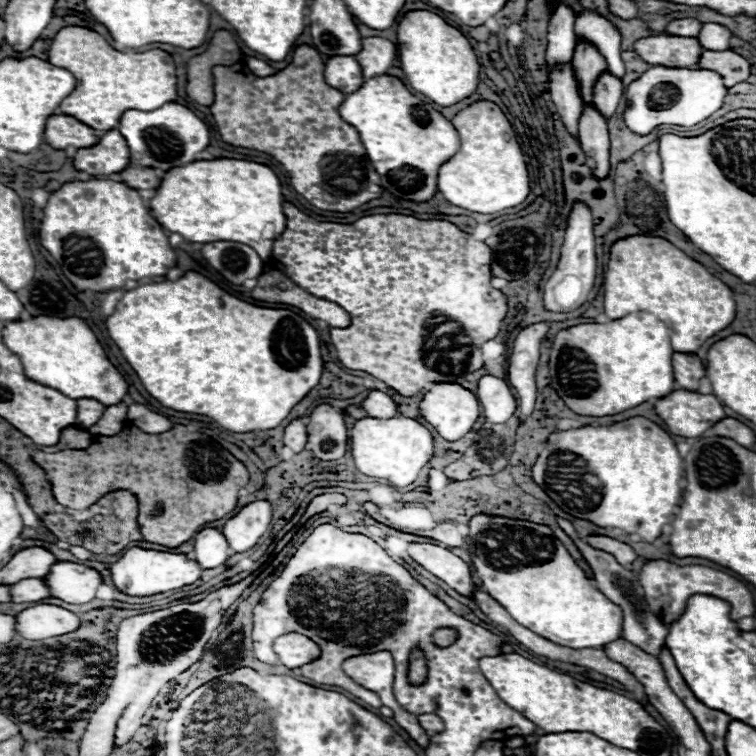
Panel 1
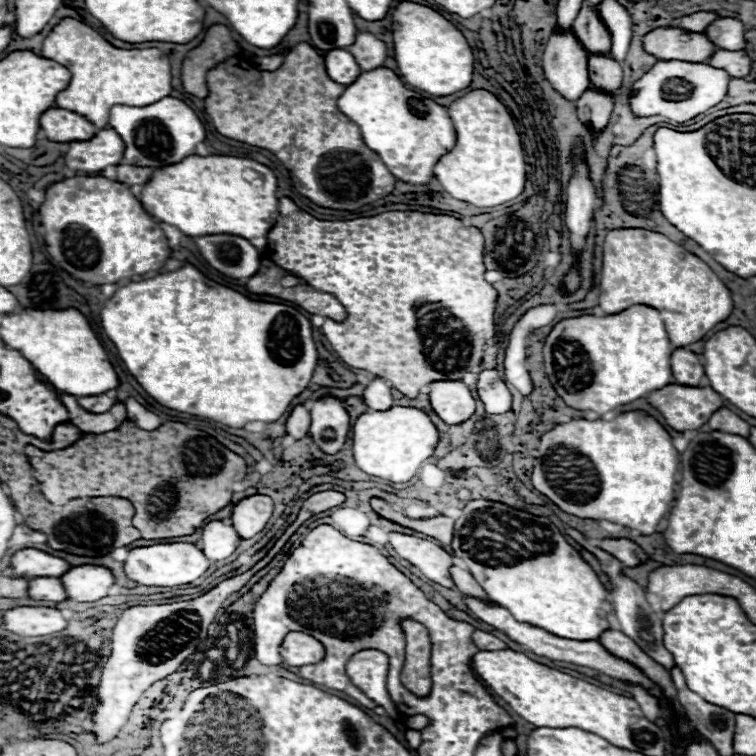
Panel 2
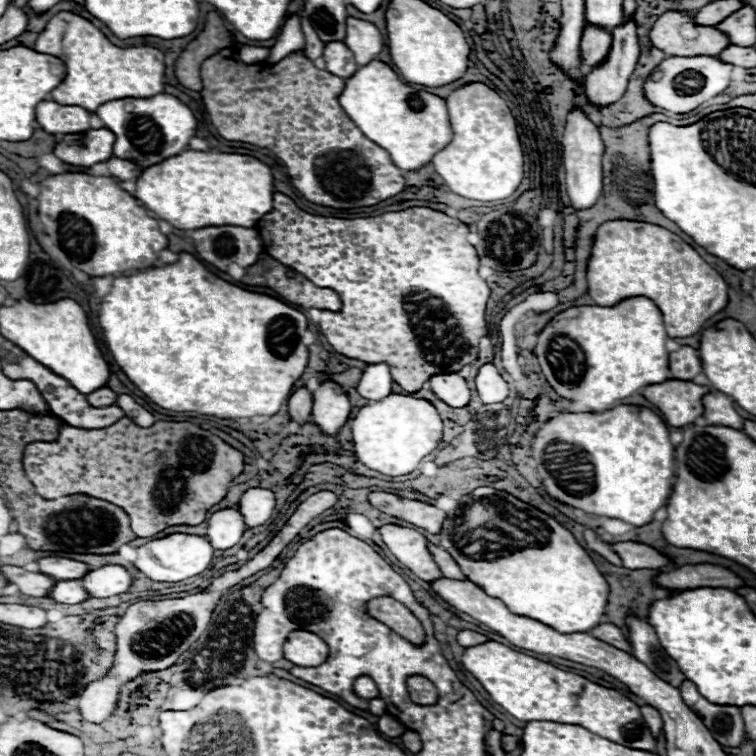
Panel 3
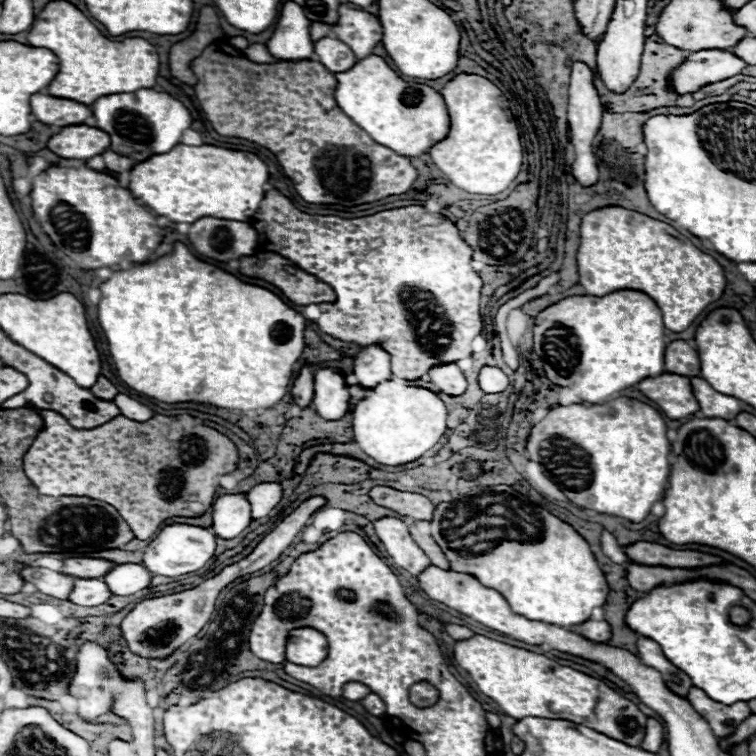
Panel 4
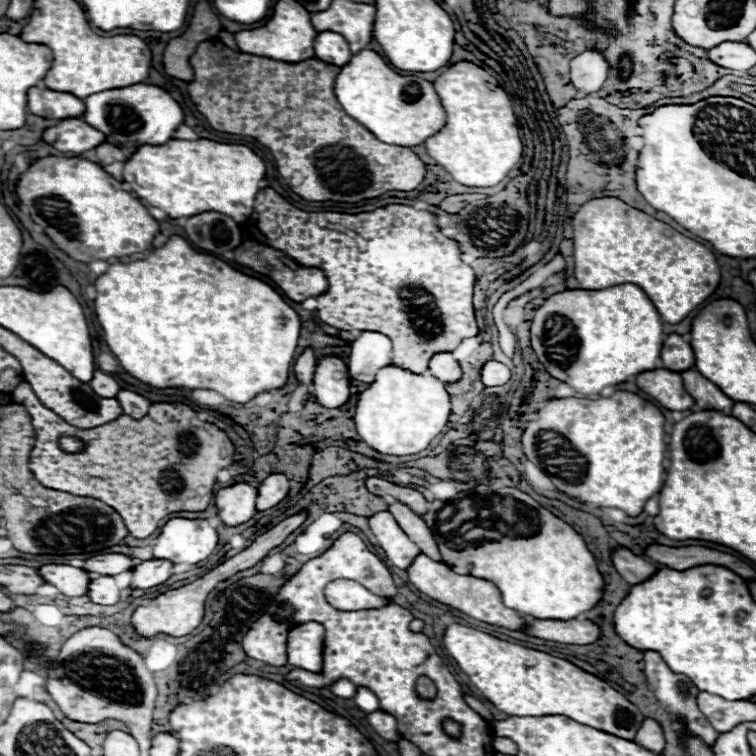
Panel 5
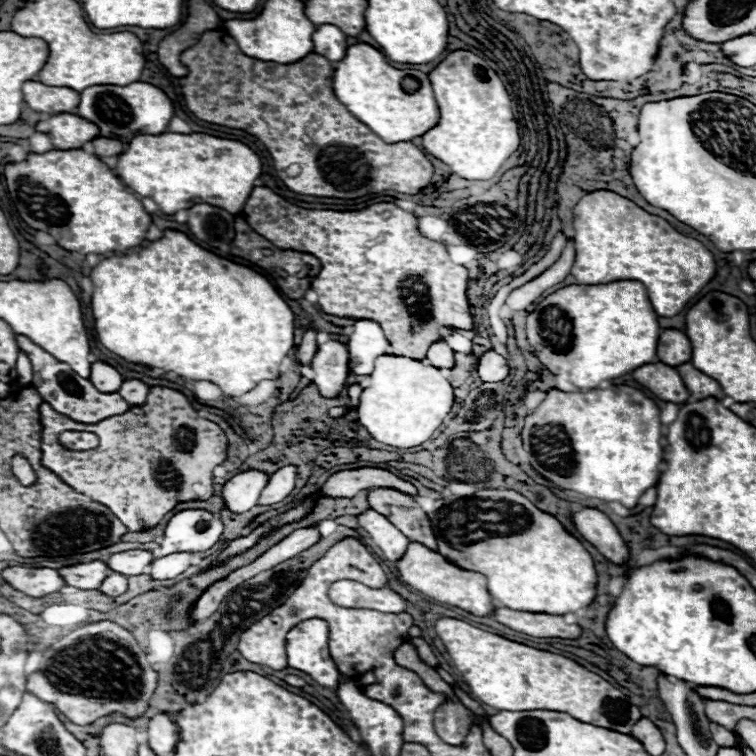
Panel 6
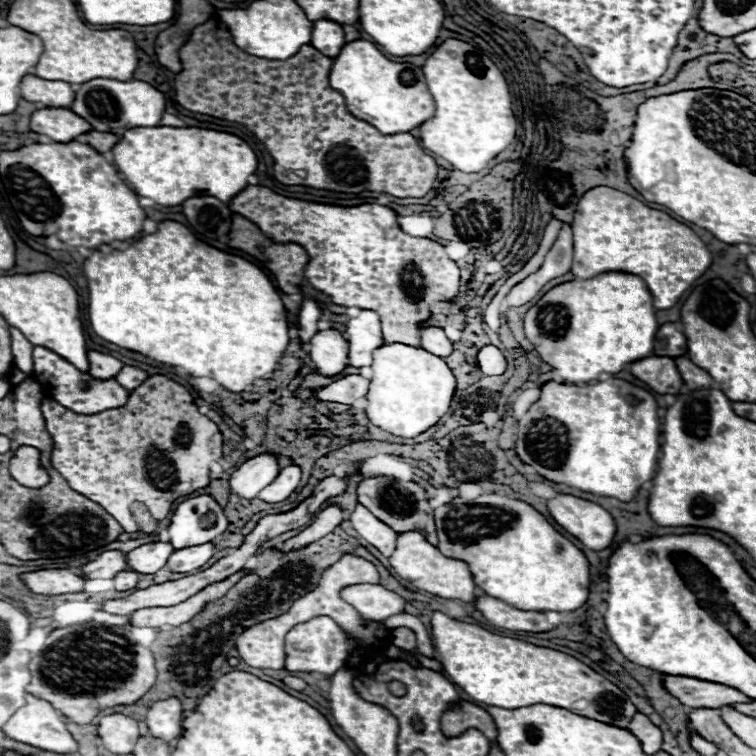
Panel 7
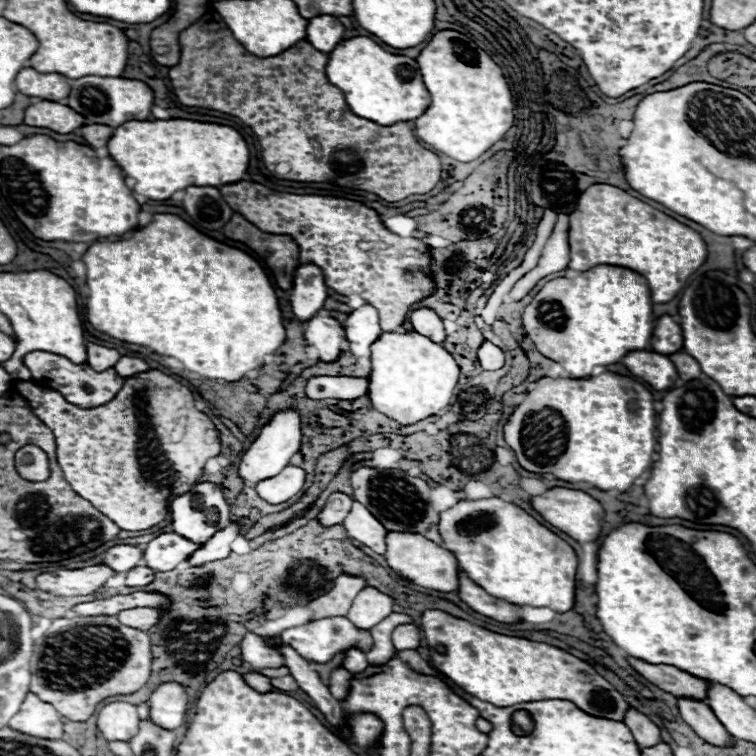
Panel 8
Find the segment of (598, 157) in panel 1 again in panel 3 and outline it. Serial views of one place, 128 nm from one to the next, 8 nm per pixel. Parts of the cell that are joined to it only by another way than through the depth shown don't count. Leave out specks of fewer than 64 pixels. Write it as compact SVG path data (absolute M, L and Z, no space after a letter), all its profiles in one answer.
M630 18L618 26L612 28L612 48L610 48L610 54L604 58L602 64L594 66L588 74L586 74L586 94L592 102L600 104L600 106L606 106L610 102L616 102L618 98L624 96L626 88L628 88L628 82L630 82L630 76L638 64L638 58L640 58L640 44L638 44L638 32L636 32L636 20Z

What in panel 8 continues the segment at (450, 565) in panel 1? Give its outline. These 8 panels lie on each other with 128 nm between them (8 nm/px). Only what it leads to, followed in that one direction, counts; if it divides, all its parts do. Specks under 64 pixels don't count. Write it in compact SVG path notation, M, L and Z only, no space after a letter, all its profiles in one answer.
M360 502L352 504L352 510L342 520L342 526L346 528L346 534L352 540L362 542L364 546L372 548L376 554L384 554L384 550L386 550L386 542L384 542L386 528Z

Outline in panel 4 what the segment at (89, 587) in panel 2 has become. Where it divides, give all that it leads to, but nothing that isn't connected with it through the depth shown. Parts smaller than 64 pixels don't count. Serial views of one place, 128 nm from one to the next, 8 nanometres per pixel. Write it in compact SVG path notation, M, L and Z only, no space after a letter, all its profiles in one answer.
M118 564L102 580L108 584L110 592L118 596L132 596L150 586L154 574L142 564Z

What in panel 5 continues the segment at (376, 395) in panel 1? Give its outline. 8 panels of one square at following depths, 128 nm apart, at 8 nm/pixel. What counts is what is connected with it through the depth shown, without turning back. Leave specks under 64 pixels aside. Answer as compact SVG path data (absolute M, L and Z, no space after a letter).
M364 330L350 346L348 370L354 380L372 382L382 366L392 364L392 342L380 332Z

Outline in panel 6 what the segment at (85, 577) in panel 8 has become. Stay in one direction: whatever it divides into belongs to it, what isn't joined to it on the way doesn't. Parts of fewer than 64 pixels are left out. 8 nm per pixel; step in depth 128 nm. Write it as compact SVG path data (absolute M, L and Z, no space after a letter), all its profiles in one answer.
M14 566L14 568L6 568L2 570L2 578L12 584L16 590L32 596L32 598L40 598L52 592L60 592L66 582L60 578L58 570L54 568L22 568L22 566Z

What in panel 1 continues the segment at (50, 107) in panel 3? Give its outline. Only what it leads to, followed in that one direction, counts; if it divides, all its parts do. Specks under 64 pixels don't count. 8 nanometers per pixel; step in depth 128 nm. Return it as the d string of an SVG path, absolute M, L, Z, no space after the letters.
M52 114L46 122L44 138L52 148L64 150L68 146L76 148L94 146L100 136L94 130L90 130L90 126L76 122L76 118L70 118L66 114Z

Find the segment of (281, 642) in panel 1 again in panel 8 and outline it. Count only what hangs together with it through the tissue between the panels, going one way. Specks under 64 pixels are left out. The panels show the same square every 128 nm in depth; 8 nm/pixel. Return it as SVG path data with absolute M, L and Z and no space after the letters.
M334 616L334 618L322 618L322 620L314 620L308 622L304 626L294 626L282 632L282 640L284 642L292 642L294 650L298 654L302 654L302 658L310 660L310 662L328 662L338 650L350 650L350 648L358 648L362 652L368 652L372 648L372 638L368 632L358 630L348 618L344 616Z

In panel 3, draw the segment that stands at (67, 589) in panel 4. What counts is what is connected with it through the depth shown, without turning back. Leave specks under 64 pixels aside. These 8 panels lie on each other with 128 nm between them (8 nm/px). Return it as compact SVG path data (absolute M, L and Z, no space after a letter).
M4 566L2 568L4 576L16 584L20 588L22 594L28 594L28 596L48 596L48 592L54 588L54 584L58 582L56 578L50 578L42 572L28 572L24 568L18 568L18 566Z

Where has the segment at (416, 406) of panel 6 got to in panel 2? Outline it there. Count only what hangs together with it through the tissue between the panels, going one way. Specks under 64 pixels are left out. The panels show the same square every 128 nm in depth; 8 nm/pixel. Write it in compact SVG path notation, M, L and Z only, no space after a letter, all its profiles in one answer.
M392 406L386 412L360 414L352 426L354 460L366 474L390 480L408 482L420 468L420 464L434 454L440 440L438 428L424 410L410 406Z

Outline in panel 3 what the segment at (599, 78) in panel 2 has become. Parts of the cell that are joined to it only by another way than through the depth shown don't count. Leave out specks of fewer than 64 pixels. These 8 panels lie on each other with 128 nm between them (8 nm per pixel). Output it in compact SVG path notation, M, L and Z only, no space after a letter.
M584 24L582 38L580 38L580 52L588 66L600 64L606 58L610 44L612 44L612 36L606 28Z

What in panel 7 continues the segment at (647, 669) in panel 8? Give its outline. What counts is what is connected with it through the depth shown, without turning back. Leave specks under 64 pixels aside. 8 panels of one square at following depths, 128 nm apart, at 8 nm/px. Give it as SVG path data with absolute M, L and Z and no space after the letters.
M662 674L662 686L688 708L720 708L724 704L750 702L746 694L730 690L730 686L718 686L714 682L702 682L686 676Z

